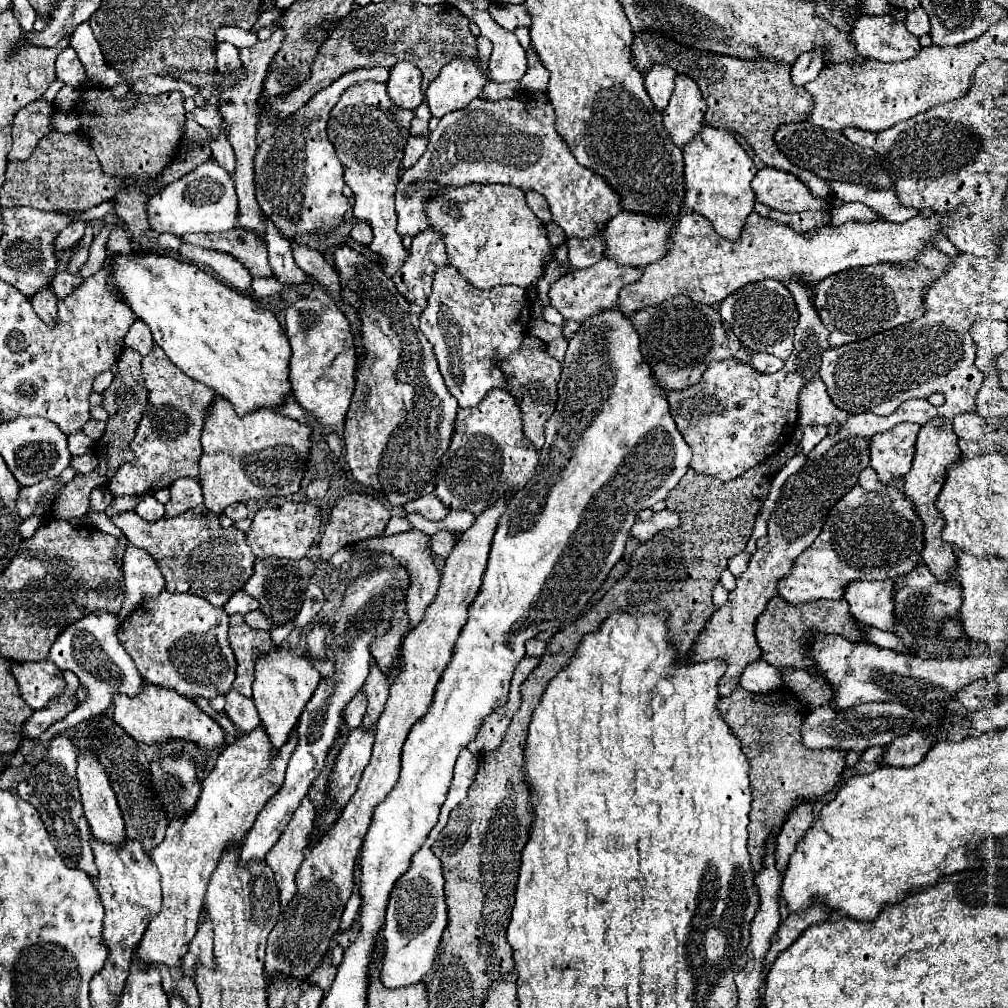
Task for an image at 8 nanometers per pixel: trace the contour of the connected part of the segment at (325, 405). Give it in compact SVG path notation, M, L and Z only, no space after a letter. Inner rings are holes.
M308 277L312 293L286 309L286 337L292 347L290 385L296 401L312 413L322 427L344 425L352 405L356 385L356 345L346 315L336 307L334 299Z

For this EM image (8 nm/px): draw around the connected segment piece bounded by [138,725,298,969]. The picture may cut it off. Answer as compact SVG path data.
M262 725L230 743L218 757L212 773L202 781L202 793L190 819L186 819L186 823L172 821L168 825L166 839L150 851L150 859L162 875L162 909L148 923L146 933L142 935L138 945L140 961L156 967L168 965L170 969L180 965L180 957L186 953L188 943L196 933L198 913L204 907L204 895L212 871L226 849L238 847L266 801L282 787L288 757L298 743L296 731L298 725L278 751L274 751Z

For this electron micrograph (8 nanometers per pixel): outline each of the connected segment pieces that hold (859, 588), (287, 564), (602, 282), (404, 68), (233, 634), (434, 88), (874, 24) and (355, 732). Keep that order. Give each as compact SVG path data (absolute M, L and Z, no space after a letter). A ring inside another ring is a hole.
M892 579L886 581L852 581L846 585L844 599L850 605L850 615L858 621L882 631L894 629L894 595Z
M278 557L274 561L258 561L254 563L254 573L252 577L246 581L244 591L250 593L256 601L260 601L260 611L272 619L272 623L276 627L280 625L288 625L296 619L302 601L304 601L304 591L310 583L310 577L316 571L316 563L312 559L300 559L300 561L278 561Z
M600 259L598 263L594 263L592 267L586 269L570 269L564 277L560 277L556 283L552 283L550 287L550 303L554 309L558 309L564 319L572 319L572 321L586 321L590 315L600 313L602 309L612 309L618 301L618 291L622 287L626 287L628 283L638 281L642 275L642 269L636 267L622 267L616 261L610 259Z
M400 61L390 69L390 79L386 83L388 97L402 109L416 109L424 101L420 81L422 73L408 61Z
M242 615L230 617L228 641L232 645L232 651L234 651L236 663L238 663L238 671L236 671L236 679L232 683L232 689L238 691L240 695L250 697L252 695L250 683L254 679L254 659L258 659L262 653L268 653L276 645L272 643L268 631L250 629L244 623Z
M454 57L446 63L434 83L426 89L426 103L434 117L444 117L450 111L468 107L470 101L482 95L484 85L490 81L480 57Z
M862 15L852 27L850 43L860 57L884 63L910 59L920 51L918 37L892 15Z
M352 729L348 735L346 745L340 749L334 769L328 777L328 789L326 793L334 799L336 807L328 809L324 807L324 813L318 817L318 821L322 823L322 827L330 827L338 815L340 809L350 801L350 797L356 791L356 785L360 781L360 773L364 771L364 767L370 761L372 755L372 745L374 745L374 737L376 737L376 729Z

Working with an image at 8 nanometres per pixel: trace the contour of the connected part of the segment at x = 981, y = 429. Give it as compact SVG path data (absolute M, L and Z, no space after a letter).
M978 413L956 415L952 419L952 427L954 427L954 433L960 439L972 439L972 441L976 441L976 439L984 437L984 433L986 433L986 421Z

